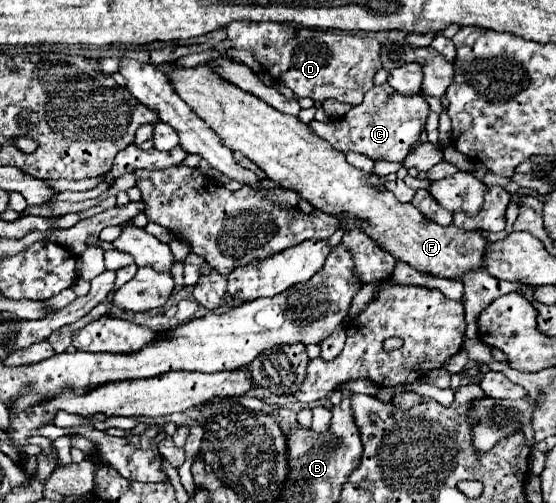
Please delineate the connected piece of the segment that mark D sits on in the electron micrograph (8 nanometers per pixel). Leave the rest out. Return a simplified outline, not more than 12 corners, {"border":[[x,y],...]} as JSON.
{"border":[[225,27],[297,97],[359,105],[381,69],[367,35]]}

